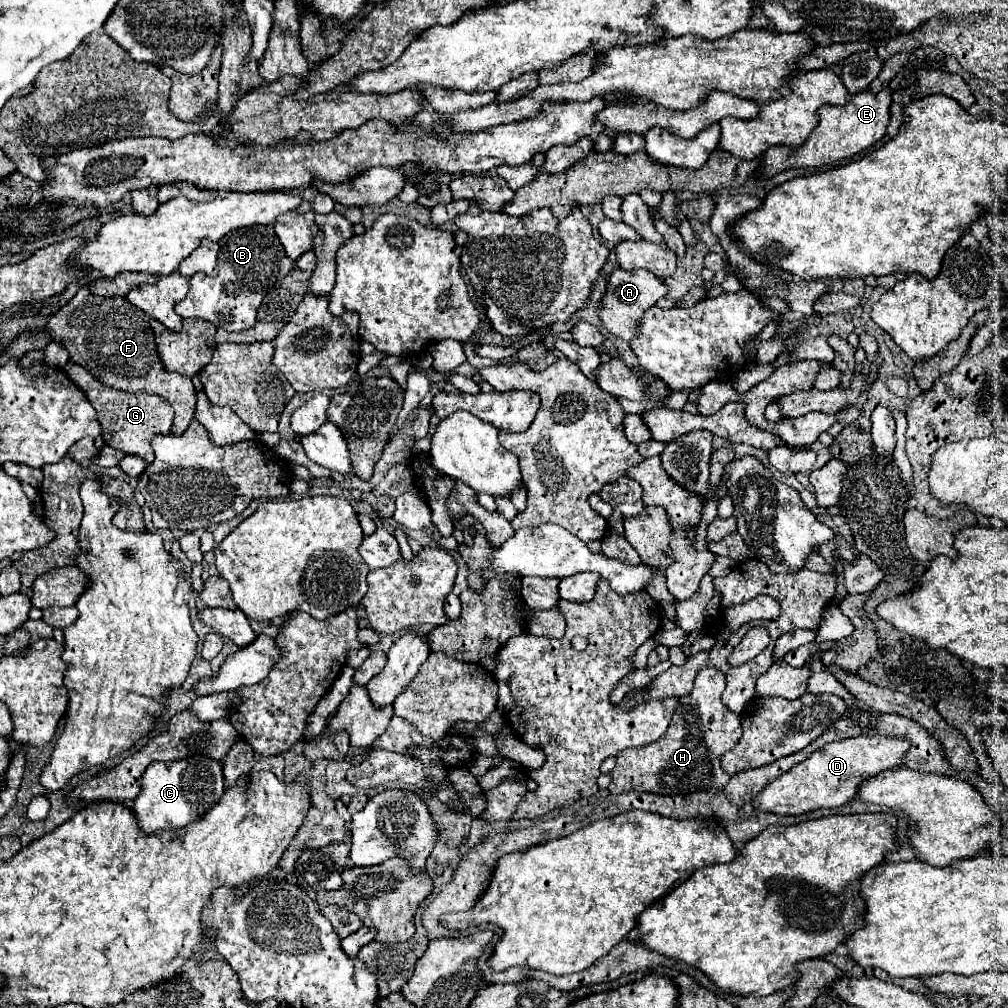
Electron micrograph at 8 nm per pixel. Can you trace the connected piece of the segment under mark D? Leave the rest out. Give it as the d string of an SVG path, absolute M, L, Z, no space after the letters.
M854 737L844 741L832 741L820 751L814 751L806 761L798 763L772 783L768 783L760 793L756 793L754 807L758 811L776 813L776 815L804 815L814 809L840 807L854 799L856 789L870 775L876 775L884 769L900 765L902 755L908 751L906 739L896 737Z

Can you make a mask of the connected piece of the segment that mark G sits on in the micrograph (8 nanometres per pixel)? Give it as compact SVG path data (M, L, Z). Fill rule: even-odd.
M66 363L64 371L86 393L86 397L98 411L98 421L102 427L104 443L128 455L138 455L150 463L154 459L154 453L150 447L152 437L158 433L170 433L170 425L174 419L174 411L170 403L164 403L160 395L128 395L126 391L116 391L100 383L98 379L94 379L94 375L84 371L84 367L80 367L78 363Z

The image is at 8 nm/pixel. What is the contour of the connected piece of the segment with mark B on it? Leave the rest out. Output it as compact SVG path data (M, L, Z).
M256 225L236 229L224 235L218 245L218 275L208 277L204 273L196 273L190 279L188 295L180 303L176 303L176 313L180 317L200 317L214 323L216 327L240 333L256 325L256 311L264 295L270 287L276 285L276 281L280 281L284 275L288 275L290 269L294 269L294 261L284 255L284 247L272 227Z

